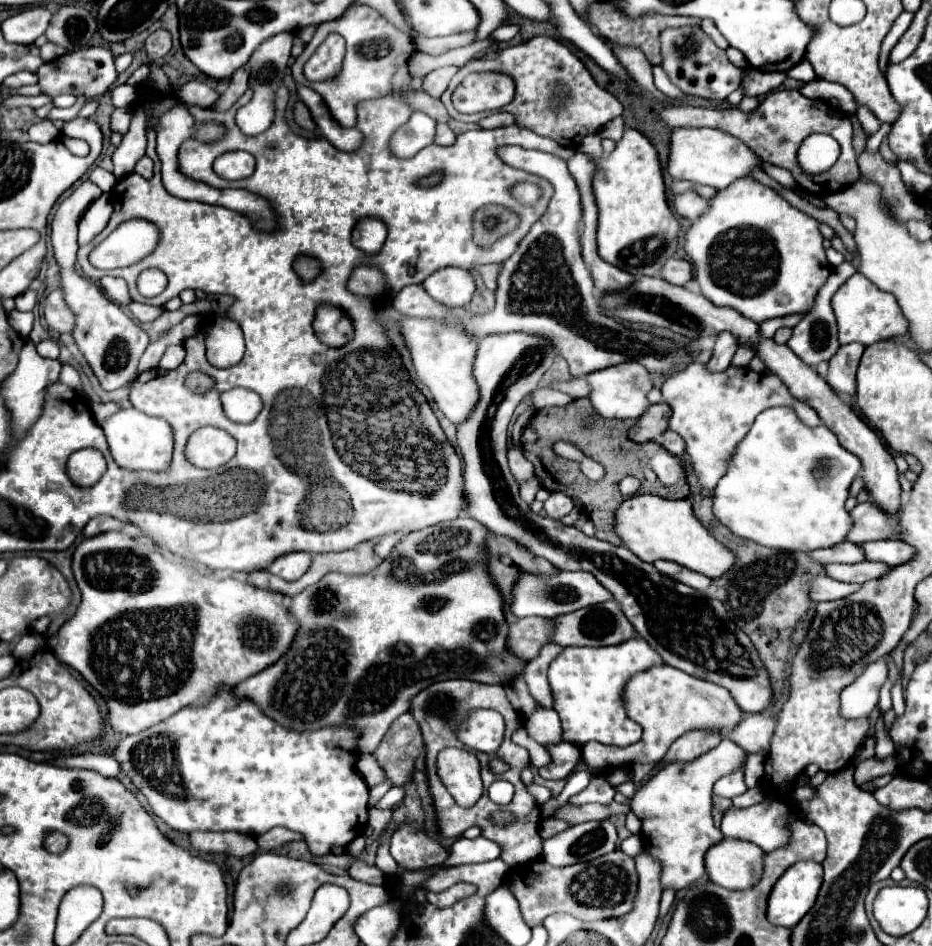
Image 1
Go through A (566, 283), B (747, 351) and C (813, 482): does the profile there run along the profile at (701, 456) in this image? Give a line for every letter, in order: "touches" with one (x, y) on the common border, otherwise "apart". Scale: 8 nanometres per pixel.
A: touches (679, 371)
B: touches (738, 366)
C: touches (751, 427)

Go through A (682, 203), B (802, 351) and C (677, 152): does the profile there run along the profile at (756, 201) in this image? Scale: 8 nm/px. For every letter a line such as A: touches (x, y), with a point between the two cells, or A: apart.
A: touches (702, 214)
B: touches (819, 291)
C: touches (733, 182)

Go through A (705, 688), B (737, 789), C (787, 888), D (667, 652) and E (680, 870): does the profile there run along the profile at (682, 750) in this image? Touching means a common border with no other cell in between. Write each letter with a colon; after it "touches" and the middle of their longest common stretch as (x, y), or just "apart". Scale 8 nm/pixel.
A: touches (688, 732)
B: apart
C: apart
D: apart
E: touches (698, 756)

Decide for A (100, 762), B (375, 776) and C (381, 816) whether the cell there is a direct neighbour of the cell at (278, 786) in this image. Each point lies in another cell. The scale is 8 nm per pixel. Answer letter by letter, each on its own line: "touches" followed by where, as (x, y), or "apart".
A: touches (117, 762)
B: touches (359, 773)
C: touches (367, 817)

